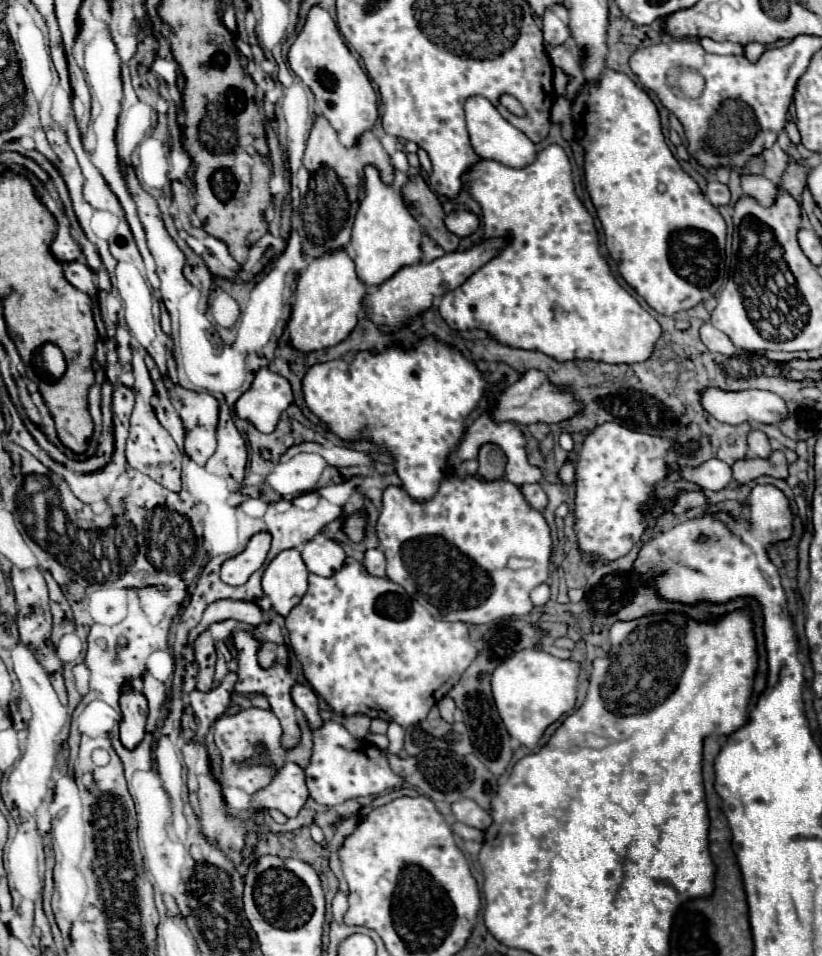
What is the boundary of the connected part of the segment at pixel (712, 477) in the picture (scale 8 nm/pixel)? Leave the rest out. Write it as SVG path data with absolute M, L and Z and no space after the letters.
M708 459L698 467L680 467L682 479L698 485L700 489L720 491L732 479L732 469L720 459Z

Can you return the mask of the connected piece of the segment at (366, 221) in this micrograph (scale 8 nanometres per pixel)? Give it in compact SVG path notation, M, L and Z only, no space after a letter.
M366 165L364 169L364 199L360 201L360 209L356 213L352 241L356 273L366 285L380 285L390 279L398 269L406 265L414 265L422 259L422 227L418 221L406 211L406 203L394 185L386 185L380 179L380 171L374 165Z

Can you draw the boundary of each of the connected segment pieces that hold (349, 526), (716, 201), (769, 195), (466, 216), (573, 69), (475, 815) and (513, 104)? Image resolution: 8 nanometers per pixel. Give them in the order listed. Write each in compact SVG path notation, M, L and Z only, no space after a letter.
M354 515L354 517L346 519L346 529L344 531L352 541L360 541L362 535L364 535L364 525L366 525L366 517L364 515Z
M710 181L708 187L706 187L706 197L714 207L720 207L720 205L728 205L730 191L728 191L726 185L722 185L718 181Z
M744 175L742 189L744 189L744 195L754 197L758 203L762 203L762 207L770 207L778 199L778 187L760 175Z
M452 211L446 215L446 227L458 237L468 237L480 227L480 219L470 211Z
M566 41L562 45L546 47L546 53L554 67L562 67L562 71L566 71L566 75L570 75L570 87L566 87L566 99L572 101L578 95L578 91L582 89L582 83L586 83L582 69L578 65L574 43Z
M460 799L460 801L452 803L452 813L460 823L480 829L480 831L486 831L486 827L490 827L490 823L492 823L492 815L488 811L484 811L472 799Z
M502 95L502 99L500 99L500 103L508 109L511 113L513 113L516 116L523 116L524 115L524 109L520 103L518 103L518 99L514 99L512 95Z

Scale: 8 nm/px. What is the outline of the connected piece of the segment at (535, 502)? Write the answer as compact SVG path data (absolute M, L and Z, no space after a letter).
M524 483L524 485L520 485L520 491L522 491L524 499L528 501L530 509L542 513L548 507L548 497L546 497L546 493L544 493L544 489L542 489L540 483L534 483L534 485Z

